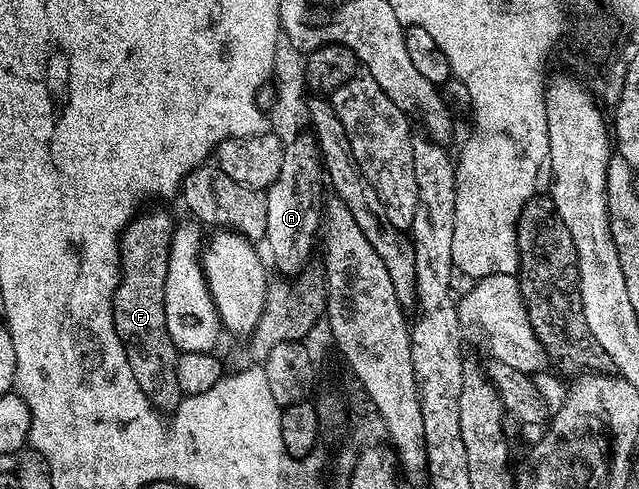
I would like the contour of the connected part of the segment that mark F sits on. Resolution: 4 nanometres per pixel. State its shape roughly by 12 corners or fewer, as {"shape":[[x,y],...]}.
{"shape":[[175,219],[121,232],[113,324],[158,411],[183,402],[163,289]]}

